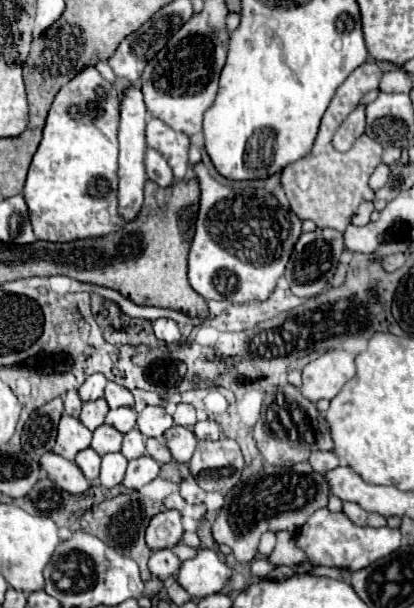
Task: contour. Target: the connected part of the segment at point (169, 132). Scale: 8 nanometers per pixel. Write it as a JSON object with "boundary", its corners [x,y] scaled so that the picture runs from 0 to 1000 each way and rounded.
{"boundary":[[[365,194],[355,201],[355,240],[374,243],[379,250],[389,250],[399,257],[399,263],[408,266],[413,280],[418,280],[418,293],[423,299],[442,296],[452,280],[457,280],[457,263],[452,263],[452,250],[457,250],[457,224],[437,220],[418,211],[408,211],[399,201]]]}

